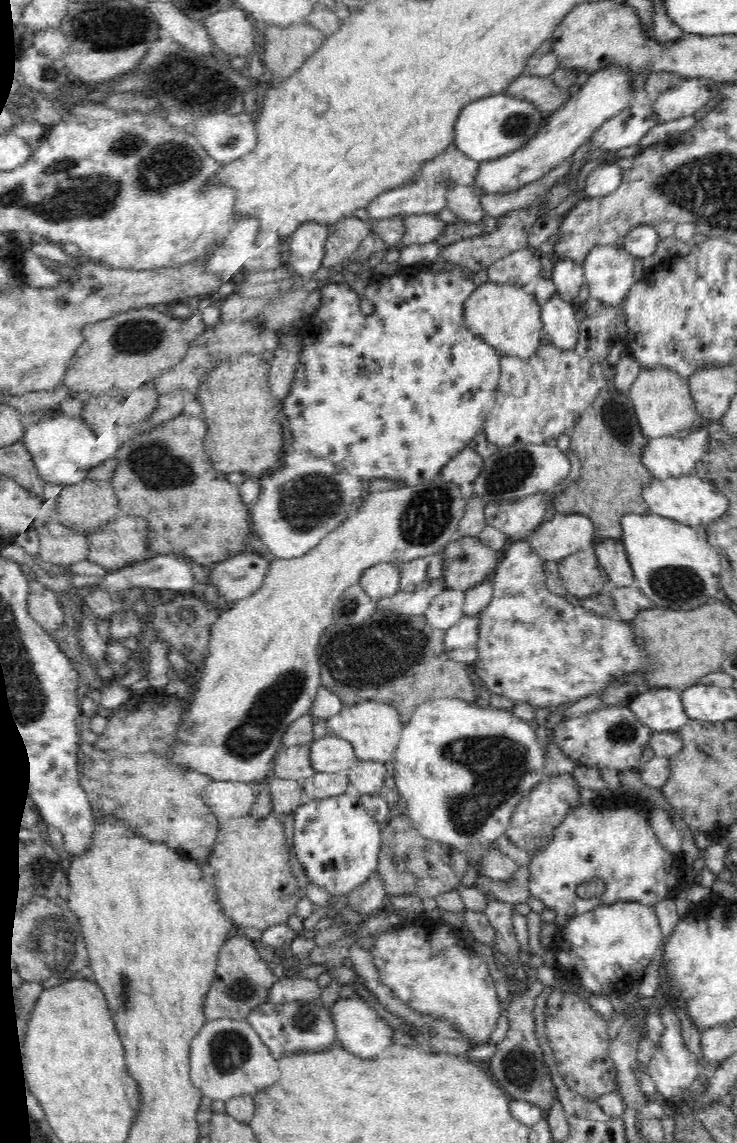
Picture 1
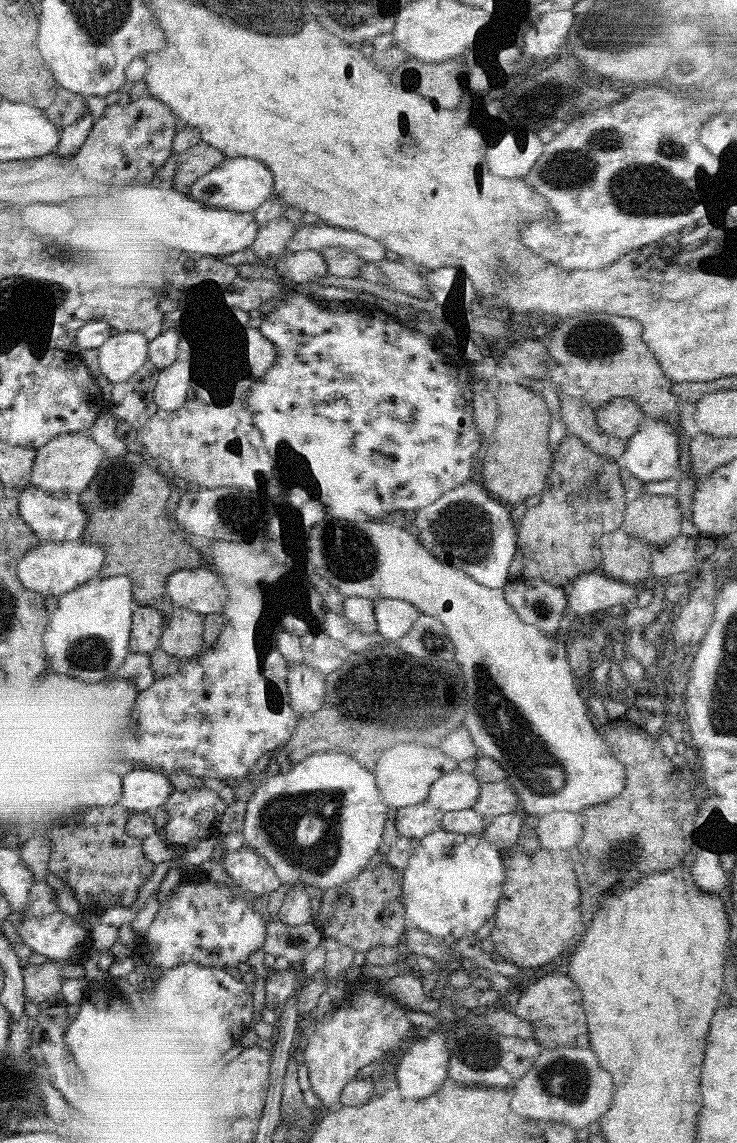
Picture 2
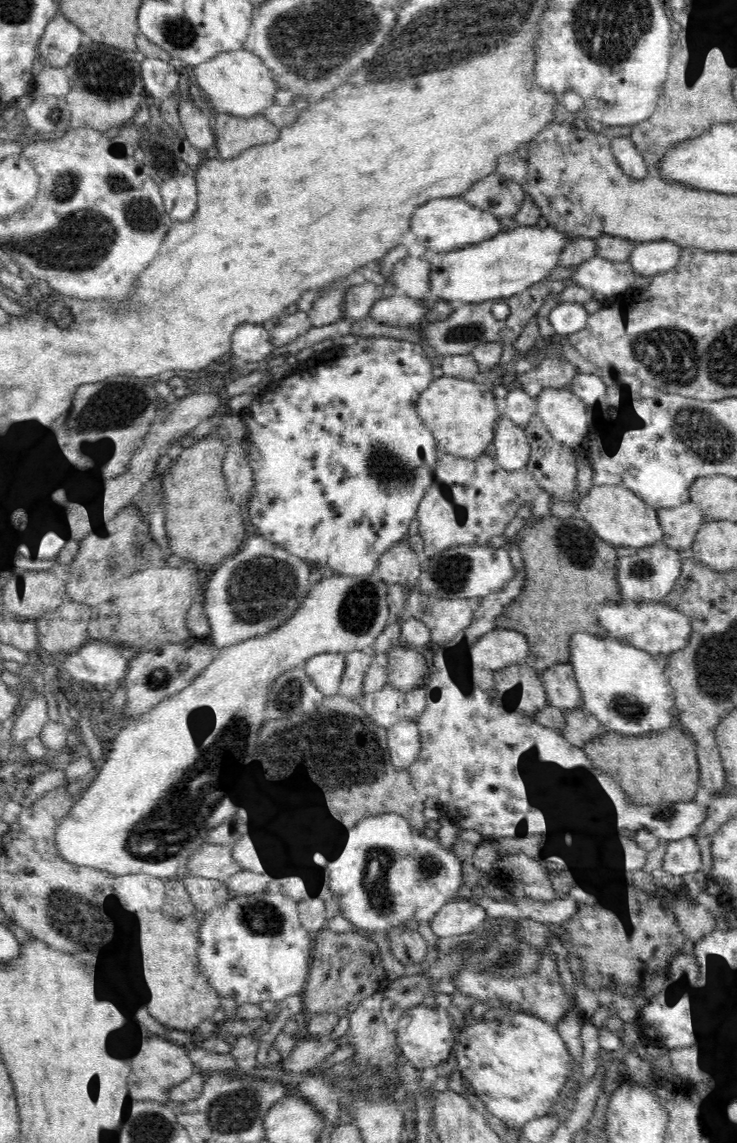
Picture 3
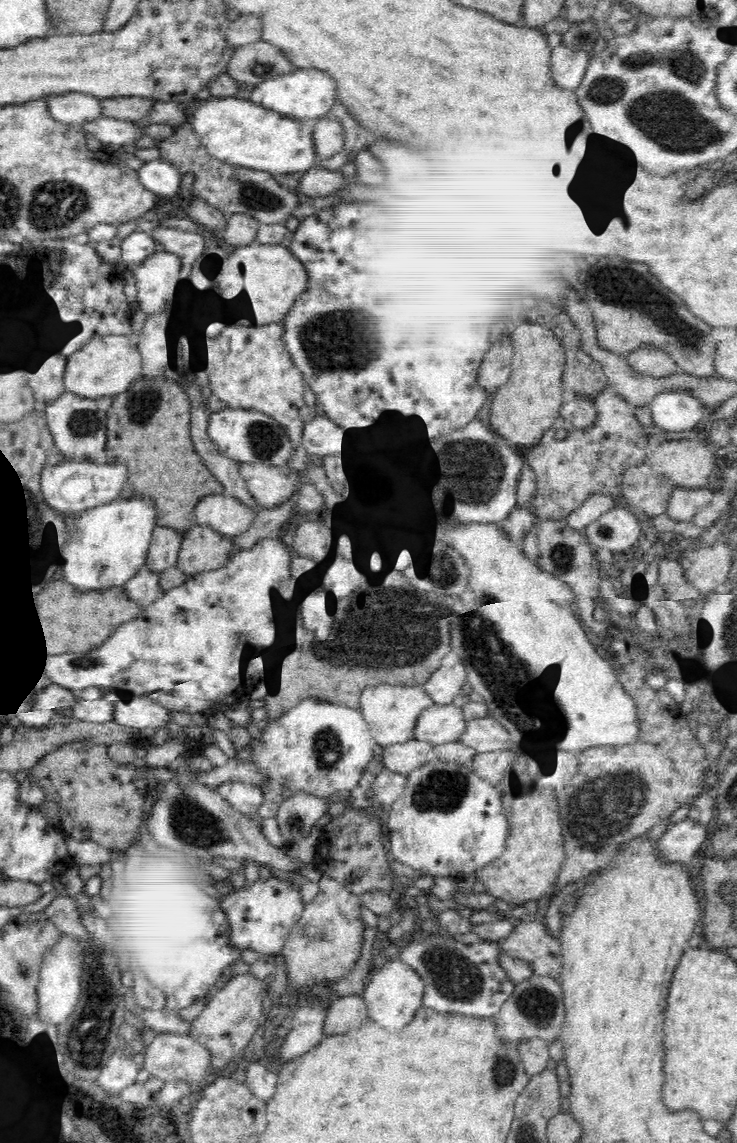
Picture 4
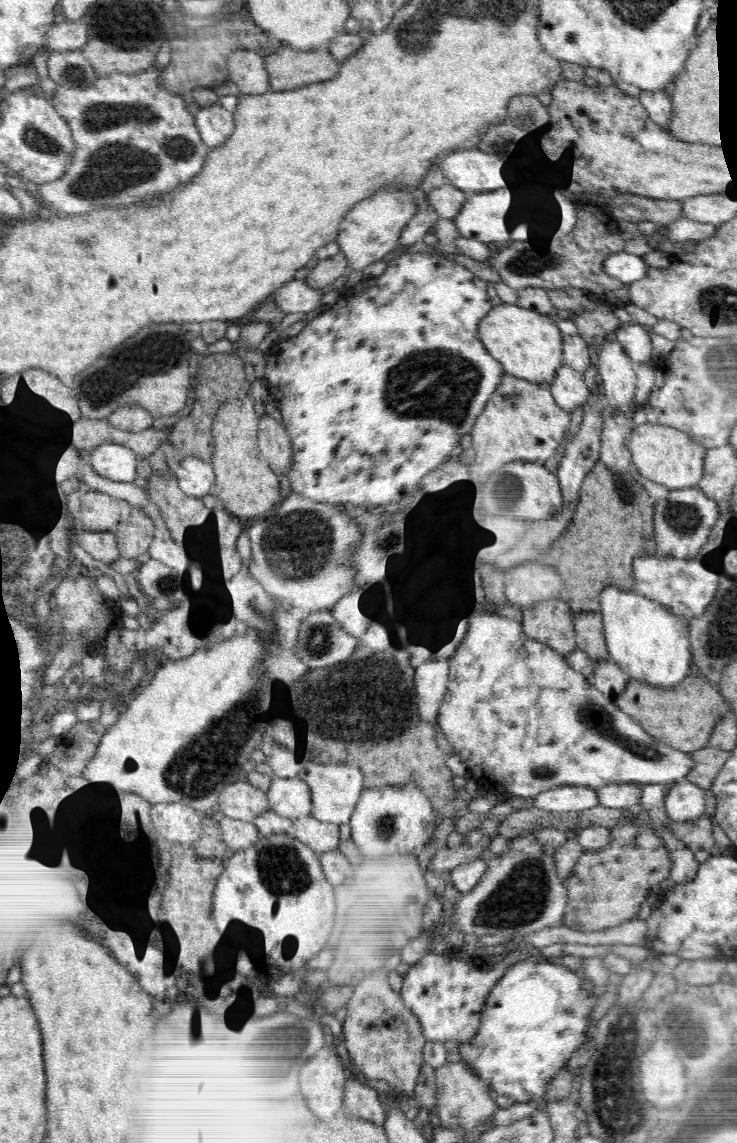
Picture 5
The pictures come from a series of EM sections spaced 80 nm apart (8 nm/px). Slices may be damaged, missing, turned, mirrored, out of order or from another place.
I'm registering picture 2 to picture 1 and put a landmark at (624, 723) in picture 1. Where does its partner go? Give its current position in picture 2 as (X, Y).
(173, 800)

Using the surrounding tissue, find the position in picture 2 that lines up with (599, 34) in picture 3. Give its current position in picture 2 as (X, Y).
(109, 2)

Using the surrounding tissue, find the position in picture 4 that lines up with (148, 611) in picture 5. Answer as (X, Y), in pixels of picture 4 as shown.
(625, 561)

